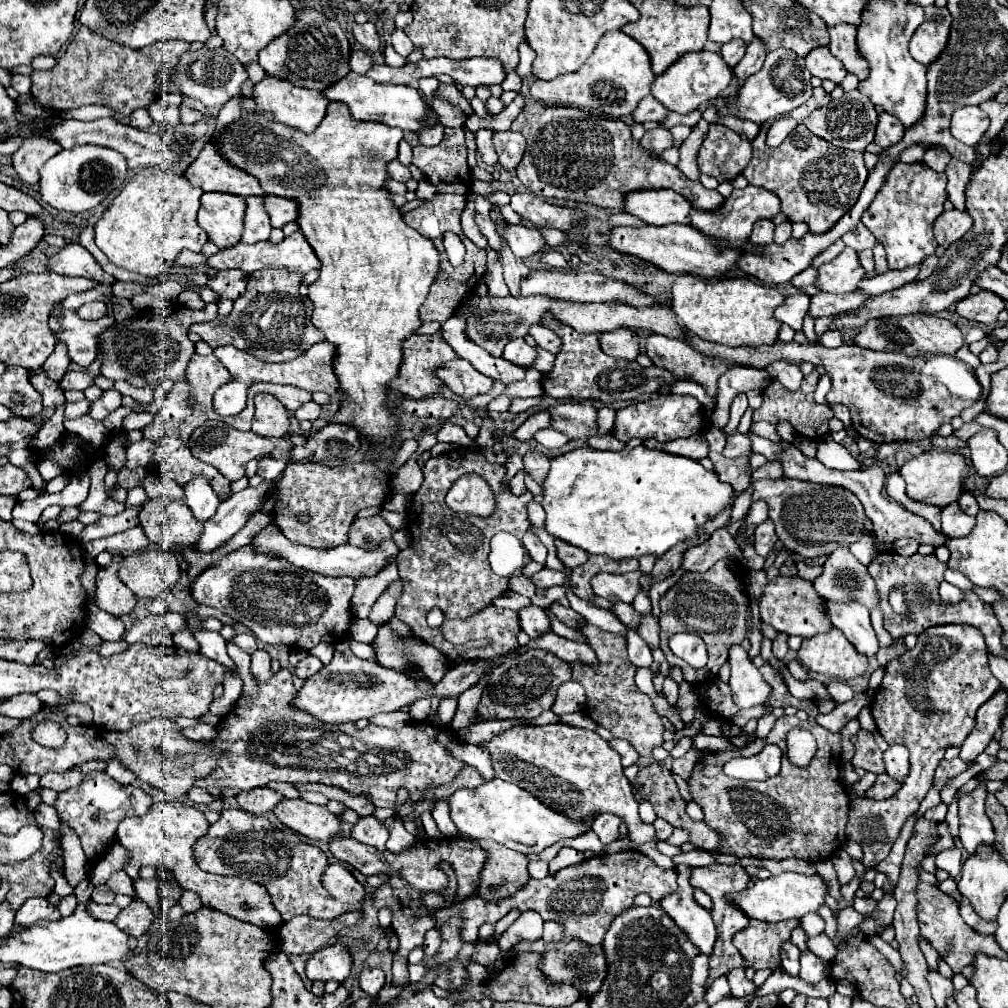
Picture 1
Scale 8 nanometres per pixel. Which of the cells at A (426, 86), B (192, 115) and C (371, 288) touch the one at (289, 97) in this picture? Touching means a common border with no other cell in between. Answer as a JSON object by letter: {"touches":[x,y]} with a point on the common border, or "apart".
{"A":"apart","B":"apart","C":{"touches":[298,128]}}

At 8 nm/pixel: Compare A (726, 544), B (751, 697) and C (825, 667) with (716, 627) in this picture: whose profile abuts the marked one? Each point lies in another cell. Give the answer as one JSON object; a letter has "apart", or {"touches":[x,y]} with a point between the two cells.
{"A":{"touches":[713,564]},"B":{"touches":[730,648]},"C":"apart"}

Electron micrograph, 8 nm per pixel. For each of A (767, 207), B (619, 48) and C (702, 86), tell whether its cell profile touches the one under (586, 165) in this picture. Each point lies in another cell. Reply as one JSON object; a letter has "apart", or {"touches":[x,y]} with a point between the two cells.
{"A":{"touches":[710,211]},"B":{"touches":[576,108]},"C":"apart"}

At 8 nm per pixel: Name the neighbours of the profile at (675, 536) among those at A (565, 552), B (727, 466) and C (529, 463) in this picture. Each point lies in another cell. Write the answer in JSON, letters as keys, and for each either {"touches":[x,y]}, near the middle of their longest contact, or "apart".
{"A":{"touches":[573,545]},"B":{"touches":[726,482]},"C":{"touches":[548,472]}}

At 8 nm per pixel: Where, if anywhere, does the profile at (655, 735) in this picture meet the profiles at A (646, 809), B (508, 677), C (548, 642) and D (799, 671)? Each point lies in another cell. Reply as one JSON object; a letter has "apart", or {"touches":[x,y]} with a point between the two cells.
{"A":"apart","B":{"touches":[571,671]},"C":{"touches":[589,664]},"D":"apart"}

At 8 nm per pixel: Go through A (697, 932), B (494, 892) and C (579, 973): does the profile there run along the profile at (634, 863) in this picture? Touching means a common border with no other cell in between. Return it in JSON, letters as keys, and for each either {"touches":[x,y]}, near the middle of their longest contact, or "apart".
{"A":{"touches":[675,886]},"B":{"touches":[505,898]},"C":{"touches":[577,939]}}

